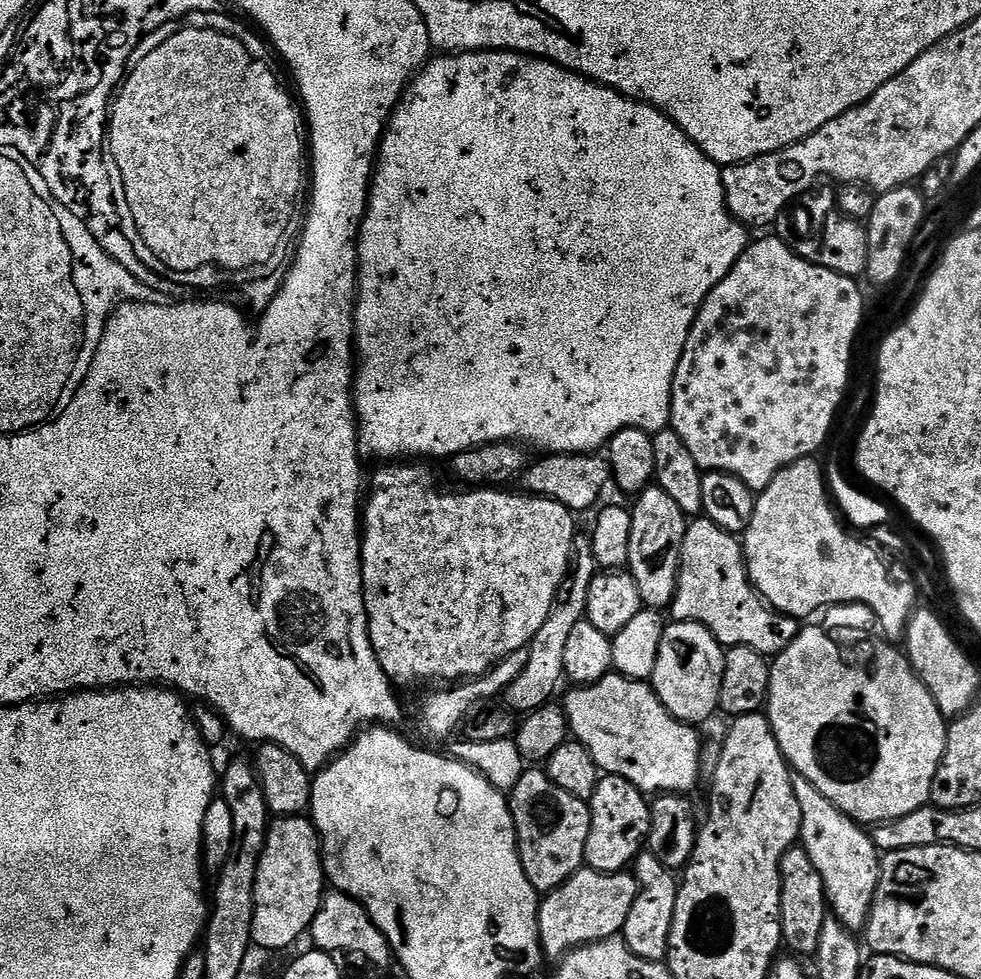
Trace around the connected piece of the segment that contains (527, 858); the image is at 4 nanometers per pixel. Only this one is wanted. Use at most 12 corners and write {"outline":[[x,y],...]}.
{"outline":[[532,766],[510,807],[537,893],[585,867],[589,801]]}

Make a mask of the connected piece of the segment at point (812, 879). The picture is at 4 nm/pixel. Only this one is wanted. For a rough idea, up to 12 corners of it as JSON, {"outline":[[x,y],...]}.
{"outline":[[802,846],[780,863],[780,934],[815,957],[829,914],[822,874]]}

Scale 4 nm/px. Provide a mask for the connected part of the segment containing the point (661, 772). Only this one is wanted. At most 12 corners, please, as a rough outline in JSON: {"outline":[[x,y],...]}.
{"outline":[[609,674],[562,700],[601,773],[691,793],[699,731]]}

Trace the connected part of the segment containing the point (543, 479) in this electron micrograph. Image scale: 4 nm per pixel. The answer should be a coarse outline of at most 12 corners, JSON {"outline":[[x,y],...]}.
{"outline":[[553,452],[529,463],[523,491],[573,514],[601,503],[603,455]]}

